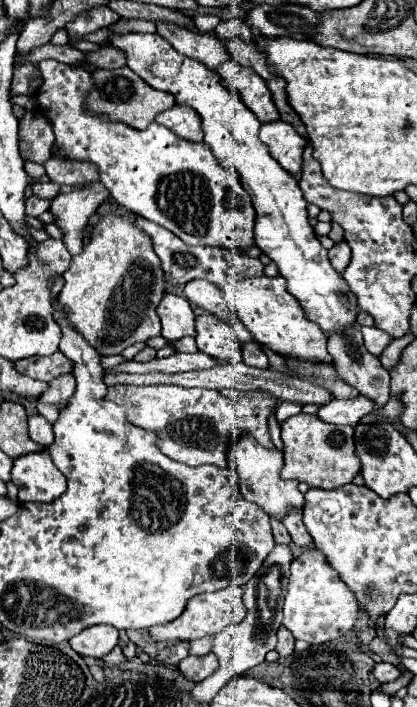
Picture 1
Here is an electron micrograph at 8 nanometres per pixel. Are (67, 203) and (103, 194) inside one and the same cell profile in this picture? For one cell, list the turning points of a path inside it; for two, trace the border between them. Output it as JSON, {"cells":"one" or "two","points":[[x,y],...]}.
{"cells":"one","points":[[77,205]]}

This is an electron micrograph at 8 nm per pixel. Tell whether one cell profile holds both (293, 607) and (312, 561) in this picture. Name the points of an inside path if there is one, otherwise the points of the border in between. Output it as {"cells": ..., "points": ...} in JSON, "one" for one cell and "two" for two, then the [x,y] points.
{"cells":"one","points":[[293,595]]}

